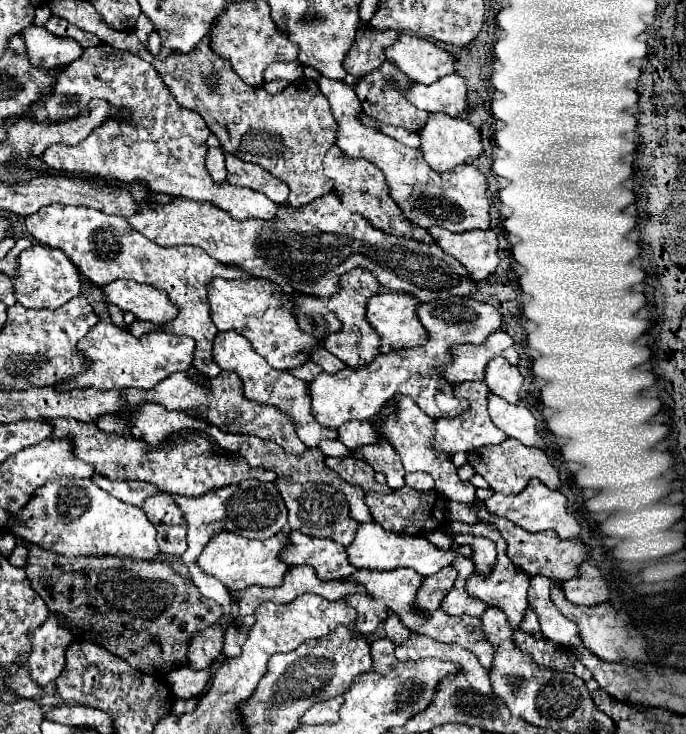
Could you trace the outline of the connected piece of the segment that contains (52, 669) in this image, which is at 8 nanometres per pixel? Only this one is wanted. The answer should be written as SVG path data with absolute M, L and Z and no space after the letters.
M48 613L48 619L30 635L32 657L28 657L30 677L46 687L64 669L64 653L74 641L72 631L66 627L68 621L60 619L56 613Z

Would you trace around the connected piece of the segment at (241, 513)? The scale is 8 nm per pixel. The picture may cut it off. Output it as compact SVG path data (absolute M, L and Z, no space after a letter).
M254 479L244 481L240 485L222 487L220 491L212 491L208 495L202 495L200 499L188 499L188 497L176 497L176 499L184 509L184 519L188 521L188 549L182 555L182 561L190 571L190 579L196 583L200 593L204 593L214 601L220 601L220 605L224 607L224 615L228 615L230 613L228 589L212 575L202 573L202 569L196 565L196 557L200 555L200 549L208 543L208 539L220 531L232 531L244 535L246 539L268 539L280 533L288 523L284 501L280 499L280 493L276 491L274 483L262 483Z

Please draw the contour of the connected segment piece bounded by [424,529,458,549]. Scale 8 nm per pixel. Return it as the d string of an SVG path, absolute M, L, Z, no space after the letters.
M428 531L426 535L424 535L428 541L432 541L436 547L440 547L440 549L448 549L448 547L458 547L456 543L452 543L452 539L448 539L448 535L444 535L442 531Z

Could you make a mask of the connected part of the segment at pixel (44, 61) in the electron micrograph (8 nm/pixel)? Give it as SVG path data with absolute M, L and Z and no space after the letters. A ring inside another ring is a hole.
M28 27L22 31L26 49L28 49L28 59L34 67L42 69L52 69L56 65L68 65L76 61L84 49L70 37L54 37L42 27ZM42 35L42 39L38 39Z

